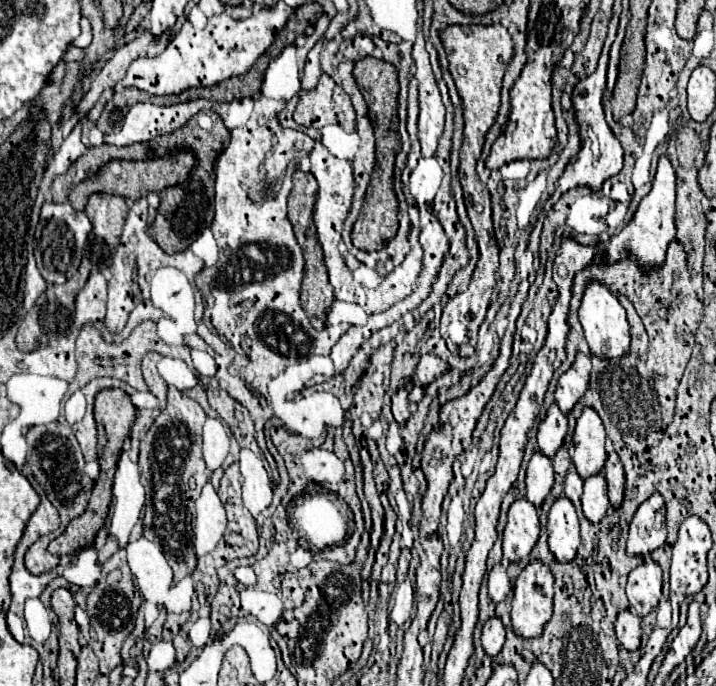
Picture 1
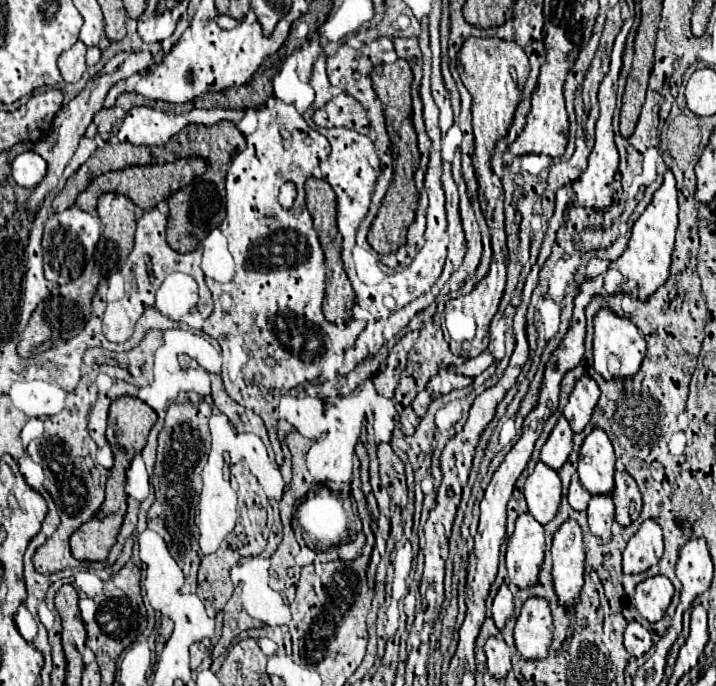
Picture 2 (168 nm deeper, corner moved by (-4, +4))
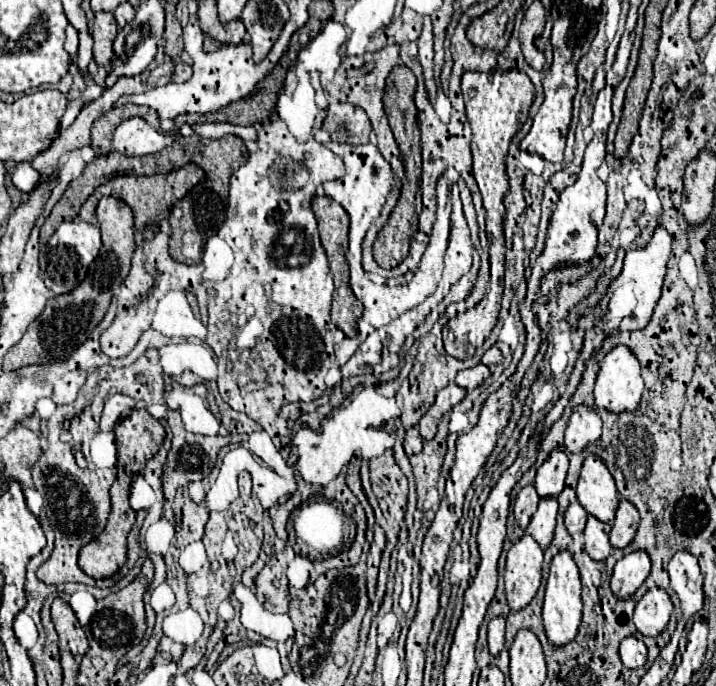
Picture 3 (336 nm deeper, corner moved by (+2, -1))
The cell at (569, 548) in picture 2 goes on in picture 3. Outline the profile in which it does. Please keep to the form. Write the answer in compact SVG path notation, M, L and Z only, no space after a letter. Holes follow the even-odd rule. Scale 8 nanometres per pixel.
M560 550L552 558L552 564L550 564L550 576L548 576L546 596L544 596L544 606L542 606L542 618L544 618L544 628L546 628L548 640L558 646L568 644L578 632L580 616L582 616L582 600L580 600L578 566L576 566L570 550Z

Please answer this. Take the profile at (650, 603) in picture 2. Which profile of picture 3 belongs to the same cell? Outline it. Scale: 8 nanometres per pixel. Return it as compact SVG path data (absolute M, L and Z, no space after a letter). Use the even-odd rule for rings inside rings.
M650 588L636 604L634 624L644 636L658 636L672 614L670 596L662 588Z

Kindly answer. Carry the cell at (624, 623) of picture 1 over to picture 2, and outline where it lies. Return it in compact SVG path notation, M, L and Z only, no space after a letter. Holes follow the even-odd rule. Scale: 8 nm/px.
M632 621L624 631L624 647L632 657L642 657L652 645L650 631L644 629L640 623Z

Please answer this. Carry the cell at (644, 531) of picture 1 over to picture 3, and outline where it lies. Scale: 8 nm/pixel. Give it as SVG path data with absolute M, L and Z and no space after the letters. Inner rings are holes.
M634 550L630 554L624 554L614 566L614 574L610 580L612 592L618 598L628 598L630 594L634 594L648 578L650 566L652 560L646 550Z

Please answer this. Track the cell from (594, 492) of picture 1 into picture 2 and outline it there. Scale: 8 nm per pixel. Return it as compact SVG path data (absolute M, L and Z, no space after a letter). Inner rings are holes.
M594 495L588 505L588 527L590 533L600 539L608 541L612 537L614 525L614 503L608 495Z

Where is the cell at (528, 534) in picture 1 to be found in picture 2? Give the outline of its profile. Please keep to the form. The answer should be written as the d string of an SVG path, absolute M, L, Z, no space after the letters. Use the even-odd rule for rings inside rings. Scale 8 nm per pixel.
M522 513L516 521L514 535L510 537L506 549L508 577L518 589L538 585L538 571L544 561L544 551L544 527L538 525L538 521L530 517L530 513Z

